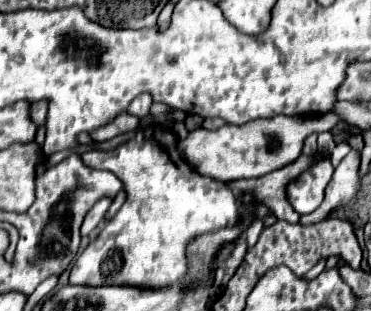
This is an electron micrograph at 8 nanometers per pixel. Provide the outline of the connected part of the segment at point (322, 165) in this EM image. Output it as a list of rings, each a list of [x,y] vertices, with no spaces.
[[[314,155],[314,161],[310,169],[300,173],[290,185],[286,187],[286,197],[290,205],[300,213],[312,213],[324,199],[324,189],[328,181],[332,179],[334,167],[330,163],[328,155]]]

